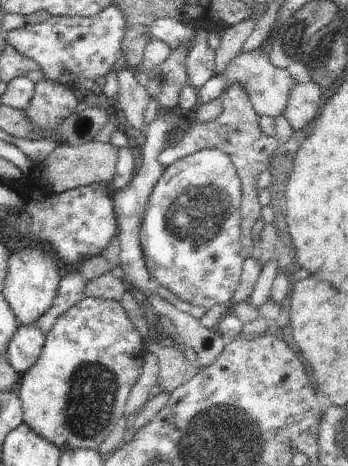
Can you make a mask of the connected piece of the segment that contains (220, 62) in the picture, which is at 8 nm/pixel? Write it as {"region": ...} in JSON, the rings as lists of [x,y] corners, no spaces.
{"region":[[[248,18],[227,28],[227,30],[221,35],[218,49],[215,50],[214,67],[217,78],[220,78],[226,71],[228,64],[237,54],[237,50],[239,50],[244,41],[252,35],[256,24],[256,19]]]}

